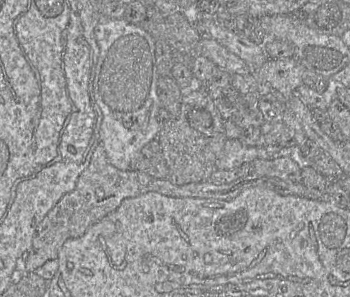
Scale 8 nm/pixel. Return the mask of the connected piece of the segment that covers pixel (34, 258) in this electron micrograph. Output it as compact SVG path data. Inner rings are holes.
M99 143L92 153L88 166L79 175L75 187L59 199L37 226L32 246L26 258L26 271L28 273L34 272L47 261L57 259L59 250L66 240L81 237L91 225L116 210L126 198L136 197L147 192L158 192L171 197L232 200L251 187L265 187L280 195L293 195L311 200L331 202L331 196L327 192L308 188L302 182L289 182L277 178L252 175L226 184L205 180L177 185L169 178L158 179L147 174L146 171L116 168L109 162L104 147Z

